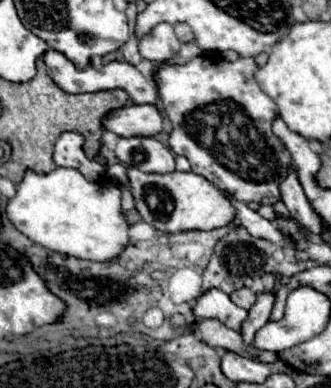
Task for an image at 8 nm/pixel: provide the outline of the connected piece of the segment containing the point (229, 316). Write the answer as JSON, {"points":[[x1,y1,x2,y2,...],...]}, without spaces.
{"points":[[218,288,206,290,194,304,196,318,216,318,232,330,240,330,242,320,246,318,246,310,236,306,228,294]]}

